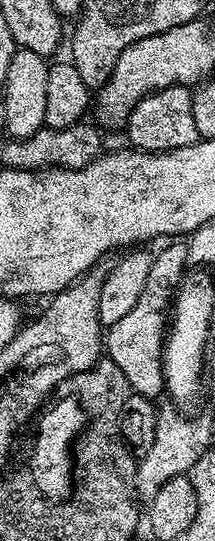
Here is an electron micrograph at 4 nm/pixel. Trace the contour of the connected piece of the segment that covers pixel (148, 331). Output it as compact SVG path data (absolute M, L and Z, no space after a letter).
M180 241L169 243L172 244L161 255L157 254L152 260L150 277L146 277L146 289L142 289L142 297L138 297L138 305L134 305L134 309L130 309L130 313L126 313L126 317L122 317L122 321L118 321L106 331L107 358L112 359L114 365L118 365L118 369L122 369L122 373L126 373L126 381L135 394L149 397L156 397L156 394L159 393L160 395L165 390L162 357L166 336L166 316L173 306L173 296L186 272L185 244Z

